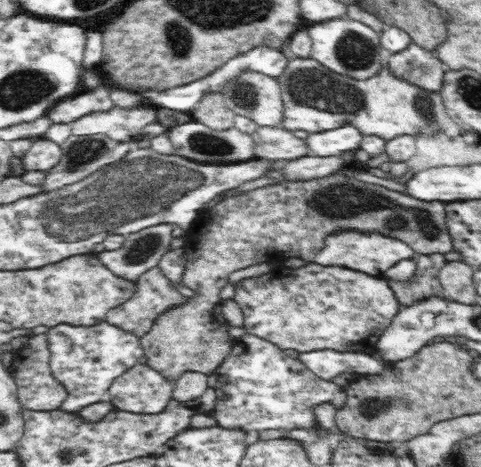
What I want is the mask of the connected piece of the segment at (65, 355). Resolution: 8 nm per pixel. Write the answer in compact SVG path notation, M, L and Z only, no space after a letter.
M105 321L90 327L59 325L44 334L47 335L51 355L49 369L54 379L66 388L66 400L59 408L65 413L78 412L84 406L108 400L108 389L116 378L136 366L145 356L139 335Z

